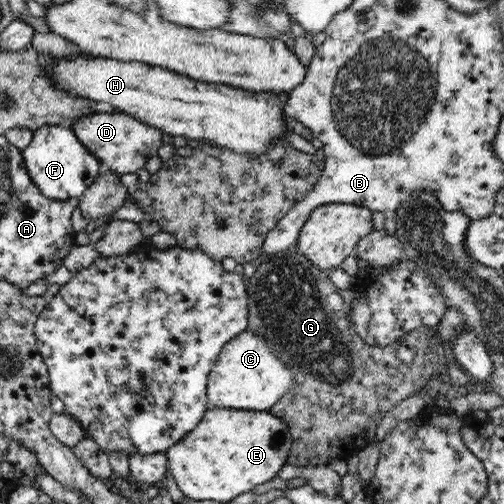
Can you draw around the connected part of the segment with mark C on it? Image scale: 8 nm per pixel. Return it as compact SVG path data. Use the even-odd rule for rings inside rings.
M245 331L222 347L209 374L207 395L212 407L268 410L288 392L290 385L290 370L282 359L278 358L264 338Z

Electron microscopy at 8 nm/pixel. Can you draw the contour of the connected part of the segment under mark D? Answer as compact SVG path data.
M113 111L84 113L66 125L94 158L110 166L117 174L138 172L152 156L157 155L160 146L167 141L159 130L138 122L136 118Z

